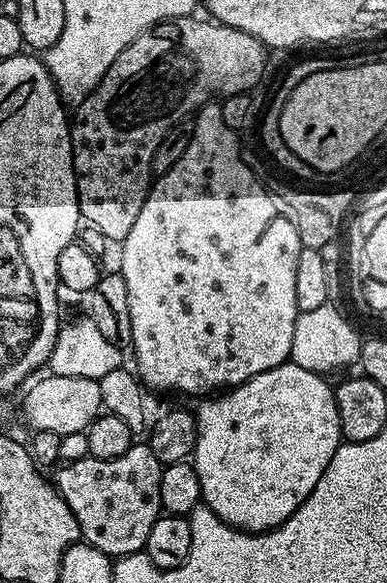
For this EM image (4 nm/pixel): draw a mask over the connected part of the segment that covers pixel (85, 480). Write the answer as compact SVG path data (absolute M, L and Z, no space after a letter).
M135 443L119 459L95 459L91 456L79 458L77 461L66 461L55 476L57 493L71 507L75 519L81 528L83 541L93 545L112 559L126 557L132 553L140 553L147 543L147 535L151 535L151 527L155 527L163 510L159 499L159 479L161 465L148 444Z

